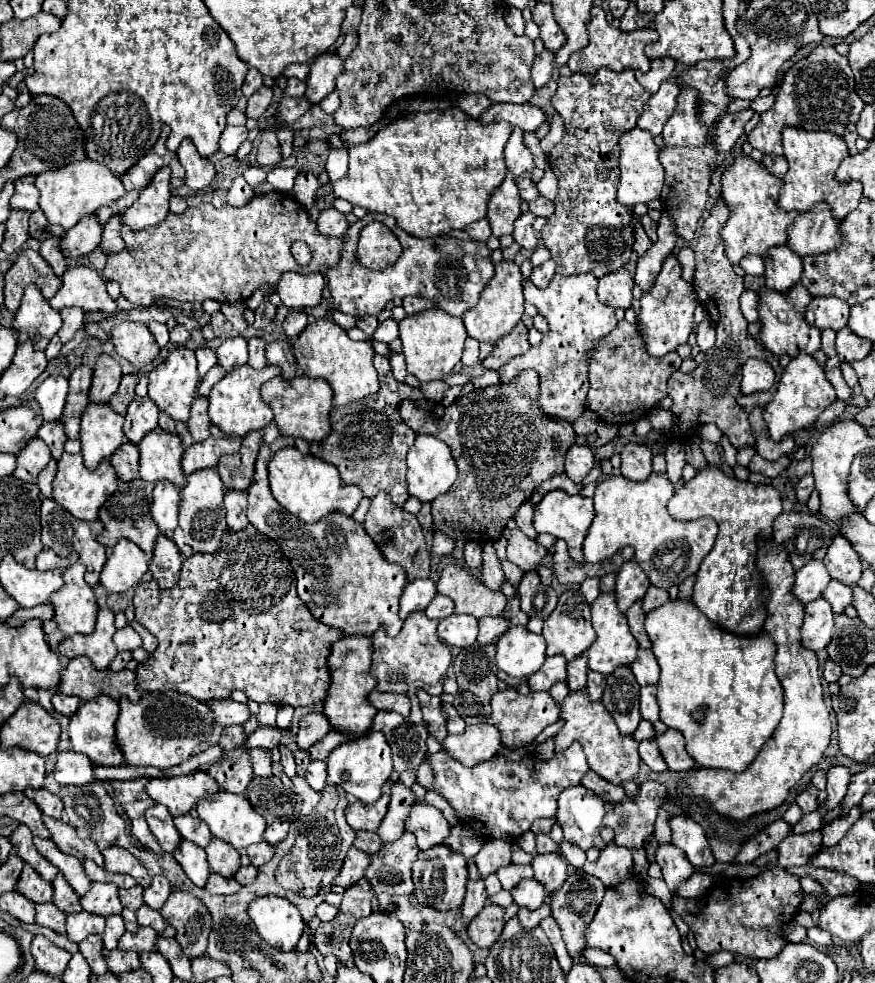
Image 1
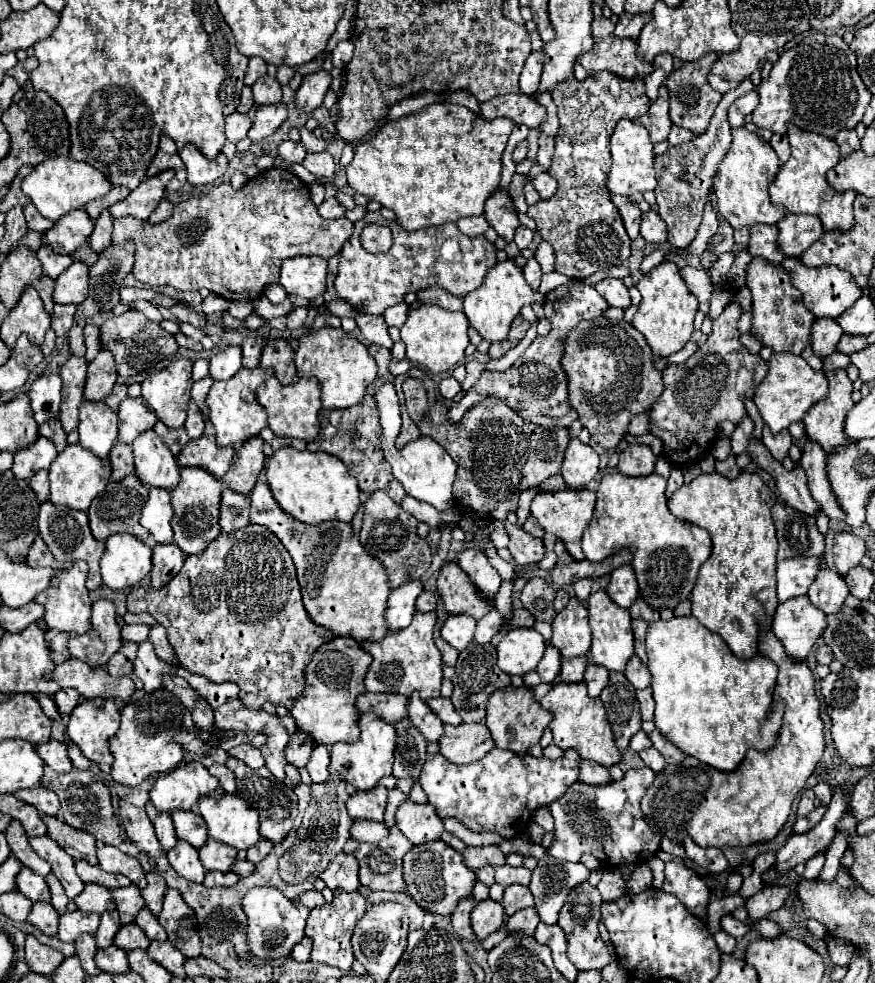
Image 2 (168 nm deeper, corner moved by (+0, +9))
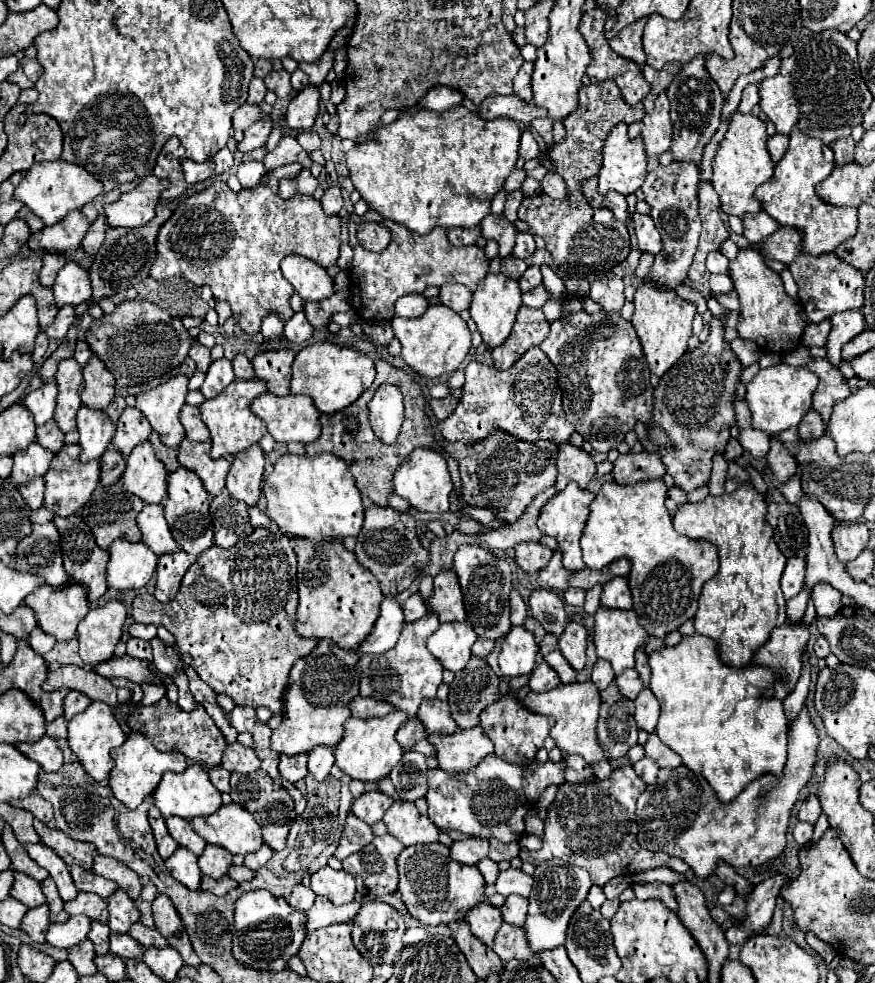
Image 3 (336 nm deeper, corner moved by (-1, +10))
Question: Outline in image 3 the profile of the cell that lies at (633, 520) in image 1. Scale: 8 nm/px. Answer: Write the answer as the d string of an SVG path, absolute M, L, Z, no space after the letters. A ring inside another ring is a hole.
M662 479L632 483L632 485L620 485L616 481L604 483L600 493L590 505L590 519L586 521L580 547L584 553L584 563L590 569L602 569L614 559L626 557L632 561L632 571L628 575L632 599L634 599L634 611L640 615L640 625L646 629L648 635L664 637L668 631L678 629L686 619L694 617L698 597L702 591L702 585L712 579L712 575L718 571L718 549L706 539L690 539L680 535L672 527L672 517L664 505L666 499L666 485Z

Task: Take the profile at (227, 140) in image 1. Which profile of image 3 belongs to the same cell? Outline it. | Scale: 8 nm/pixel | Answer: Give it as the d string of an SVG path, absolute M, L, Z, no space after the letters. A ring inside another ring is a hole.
M244 103L244 105L240 105L240 107L234 111L234 119L232 119L234 129L246 131L258 117L268 117L268 115L262 113L262 111L258 109L258 105L248 105L248 103Z

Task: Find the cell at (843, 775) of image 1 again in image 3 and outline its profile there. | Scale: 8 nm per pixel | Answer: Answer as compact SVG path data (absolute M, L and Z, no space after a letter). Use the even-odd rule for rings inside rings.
M796 823L794 831L792 831L798 845L804 845L806 841L810 841L812 833L814 833L814 825L810 825L810 823Z

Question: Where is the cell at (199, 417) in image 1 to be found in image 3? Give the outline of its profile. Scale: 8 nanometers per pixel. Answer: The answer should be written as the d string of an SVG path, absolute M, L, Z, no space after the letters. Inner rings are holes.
M184 405L180 411L180 421L186 429L186 439L190 441L208 441L210 433L208 427L204 425L202 417L200 417L200 409L192 407L192 405Z

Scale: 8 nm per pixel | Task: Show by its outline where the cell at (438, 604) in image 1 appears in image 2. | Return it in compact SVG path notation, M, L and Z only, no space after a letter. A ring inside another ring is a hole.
M423 590L423 592L419 594L417 602L415 602L417 612L433 612L435 606L437 606L437 598L435 598L431 592L427 592L427 590Z

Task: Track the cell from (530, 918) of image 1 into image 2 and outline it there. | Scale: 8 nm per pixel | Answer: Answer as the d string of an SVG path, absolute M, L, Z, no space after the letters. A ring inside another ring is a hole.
M525 908L525 910L519 910L507 918L505 932L517 934L517 936L533 936L537 924L539 924L537 912L533 908Z

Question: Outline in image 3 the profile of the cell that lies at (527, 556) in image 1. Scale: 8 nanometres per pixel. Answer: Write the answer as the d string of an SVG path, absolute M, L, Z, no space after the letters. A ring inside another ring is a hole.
M520 543L514 547L516 551L516 563L522 567L526 573L536 573L540 571L548 559L552 557L552 549L544 547L542 543Z

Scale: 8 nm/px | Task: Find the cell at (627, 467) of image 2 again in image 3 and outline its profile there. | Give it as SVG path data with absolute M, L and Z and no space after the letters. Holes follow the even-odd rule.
M626 453L618 455L614 461L614 481L616 483L638 483L638 481L650 481L650 479L660 479L666 473L664 463L660 461L658 453Z

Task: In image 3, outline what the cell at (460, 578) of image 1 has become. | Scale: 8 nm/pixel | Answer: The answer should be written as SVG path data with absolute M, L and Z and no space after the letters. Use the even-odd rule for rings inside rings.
M442 571L434 577L432 601L426 603L430 613L436 613L442 623L446 621L466 621L464 597L454 571Z

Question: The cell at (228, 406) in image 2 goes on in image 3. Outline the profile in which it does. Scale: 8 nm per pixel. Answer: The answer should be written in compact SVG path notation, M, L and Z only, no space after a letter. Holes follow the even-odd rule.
M258 377L256 379L234 379L218 397L206 399L200 405L202 421L210 429L210 441L212 441L210 455L214 459L234 457L236 453L240 453L246 447L258 443L266 435L264 421L260 421L260 417L256 417L250 409L252 399L258 397L260 393L264 393L264 391L266 391L266 381L260 381Z

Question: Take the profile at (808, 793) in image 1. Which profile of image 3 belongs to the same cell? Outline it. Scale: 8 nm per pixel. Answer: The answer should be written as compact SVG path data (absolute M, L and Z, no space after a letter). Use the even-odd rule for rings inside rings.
M808 795L808 799L802 803L802 807L798 811L798 819L800 821L808 821L808 823L816 823L820 813L822 813L822 809L820 809L818 797L816 795Z

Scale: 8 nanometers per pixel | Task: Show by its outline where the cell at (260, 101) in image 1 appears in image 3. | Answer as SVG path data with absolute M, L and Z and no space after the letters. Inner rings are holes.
M284 69L268 73L268 77L264 77L264 83L266 83L266 89L274 91L280 99L290 97L294 93L294 89L290 85L290 73L286 73Z

